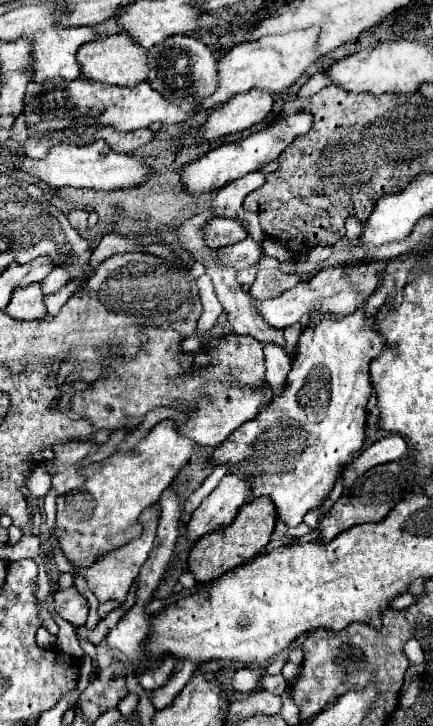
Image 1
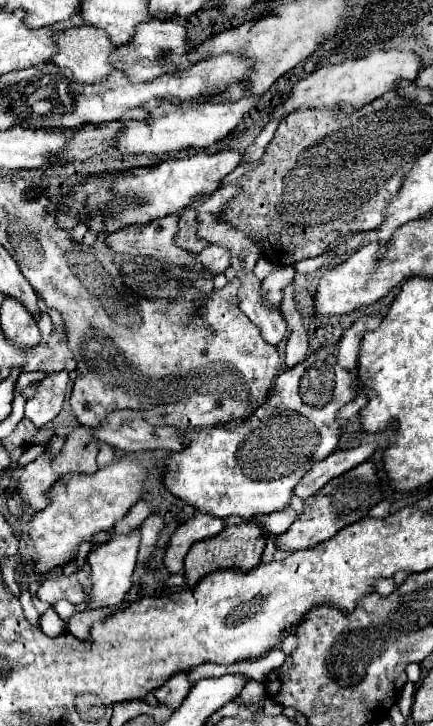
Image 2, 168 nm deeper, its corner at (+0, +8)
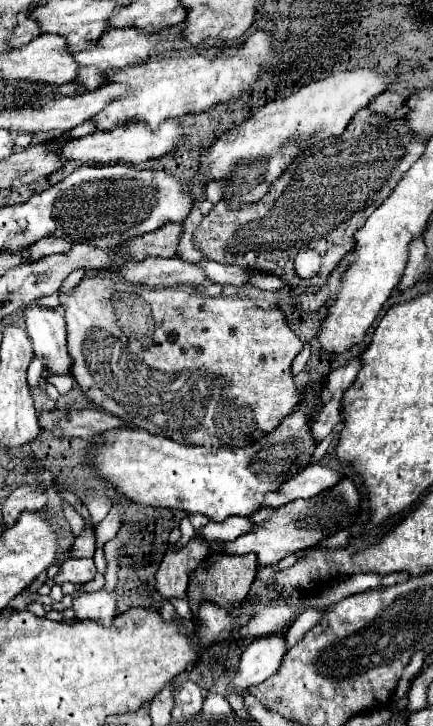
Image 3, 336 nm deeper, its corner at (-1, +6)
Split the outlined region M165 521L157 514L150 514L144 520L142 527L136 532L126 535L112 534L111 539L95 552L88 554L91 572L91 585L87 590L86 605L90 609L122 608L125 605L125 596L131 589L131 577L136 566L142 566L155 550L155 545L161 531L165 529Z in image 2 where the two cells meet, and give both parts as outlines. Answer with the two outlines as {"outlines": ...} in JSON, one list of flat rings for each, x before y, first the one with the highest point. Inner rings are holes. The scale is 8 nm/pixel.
{"outlines":[[[150,514,144,520,142,527,139,529,141,541,139,545,139,552,137,556,137,566,142,566,155,550,155,545,161,531,165,529,165,521,157,514]],[[139,530,126,535,112,534,111,539,95,552,88,554,91,572,89,580,91,585,87,590,86,605,90,609,122,608,125,605,125,596,131,589,131,577,137,566,137,556,141,535]]]}

